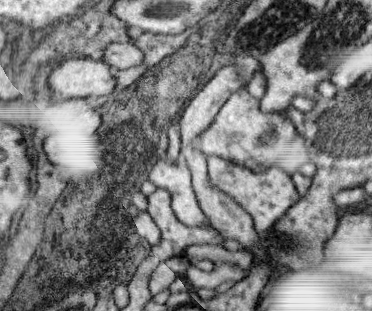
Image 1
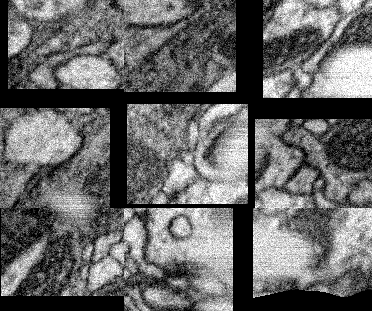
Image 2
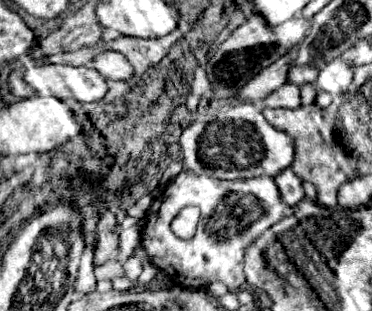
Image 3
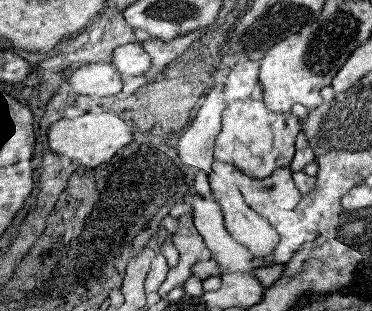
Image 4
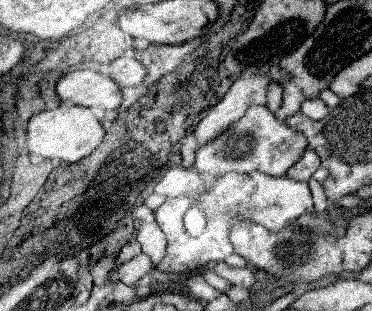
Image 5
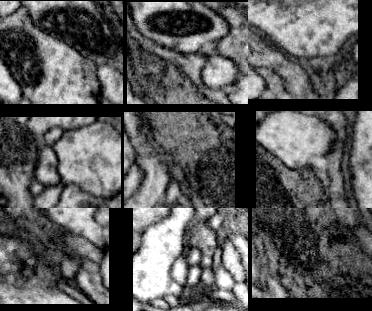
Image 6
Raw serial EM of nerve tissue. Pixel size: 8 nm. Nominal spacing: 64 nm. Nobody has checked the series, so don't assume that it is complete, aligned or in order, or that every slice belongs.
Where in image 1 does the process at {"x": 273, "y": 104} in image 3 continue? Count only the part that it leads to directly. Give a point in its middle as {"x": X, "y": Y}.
{"x": 256, "y": 88}

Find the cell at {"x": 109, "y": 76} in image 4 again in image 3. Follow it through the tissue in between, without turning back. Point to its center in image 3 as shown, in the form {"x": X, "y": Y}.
{"x": 67, "y": 82}

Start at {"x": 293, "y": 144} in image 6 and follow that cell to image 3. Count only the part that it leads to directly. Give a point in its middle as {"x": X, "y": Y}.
{"x": 37, "y": 124}

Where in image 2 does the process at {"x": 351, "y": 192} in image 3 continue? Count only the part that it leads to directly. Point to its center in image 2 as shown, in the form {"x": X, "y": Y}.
{"x": 368, "y": 191}

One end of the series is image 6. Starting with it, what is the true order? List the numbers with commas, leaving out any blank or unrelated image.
6, 4, 1, 5, 2, 3

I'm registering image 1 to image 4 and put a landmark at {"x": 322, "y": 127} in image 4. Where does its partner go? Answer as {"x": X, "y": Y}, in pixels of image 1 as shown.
{"x": 325, "y": 127}

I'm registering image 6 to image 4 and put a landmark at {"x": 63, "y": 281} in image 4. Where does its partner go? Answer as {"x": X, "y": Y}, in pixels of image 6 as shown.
{"x": 324, "y": 261}

